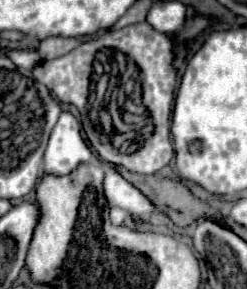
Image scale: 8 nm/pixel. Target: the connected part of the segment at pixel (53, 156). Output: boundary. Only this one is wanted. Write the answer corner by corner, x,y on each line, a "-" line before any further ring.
61,113
49,145
45,149
45,173
47,175
69,175
81,163
91,163
93,153
81,137
81,125
71,113

